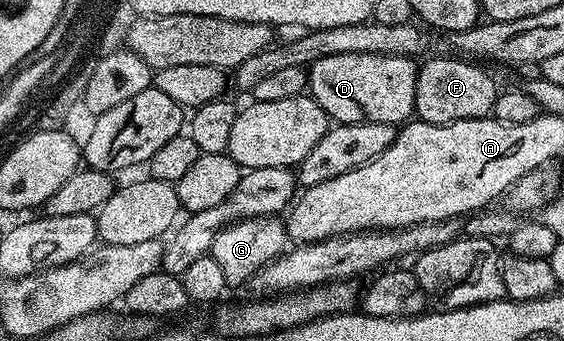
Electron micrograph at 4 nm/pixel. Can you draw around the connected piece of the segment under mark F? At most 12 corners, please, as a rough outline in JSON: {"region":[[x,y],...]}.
{"region":[[457,55],[418,68],[414,114],[432,125],[490,116],[488,68]]}

